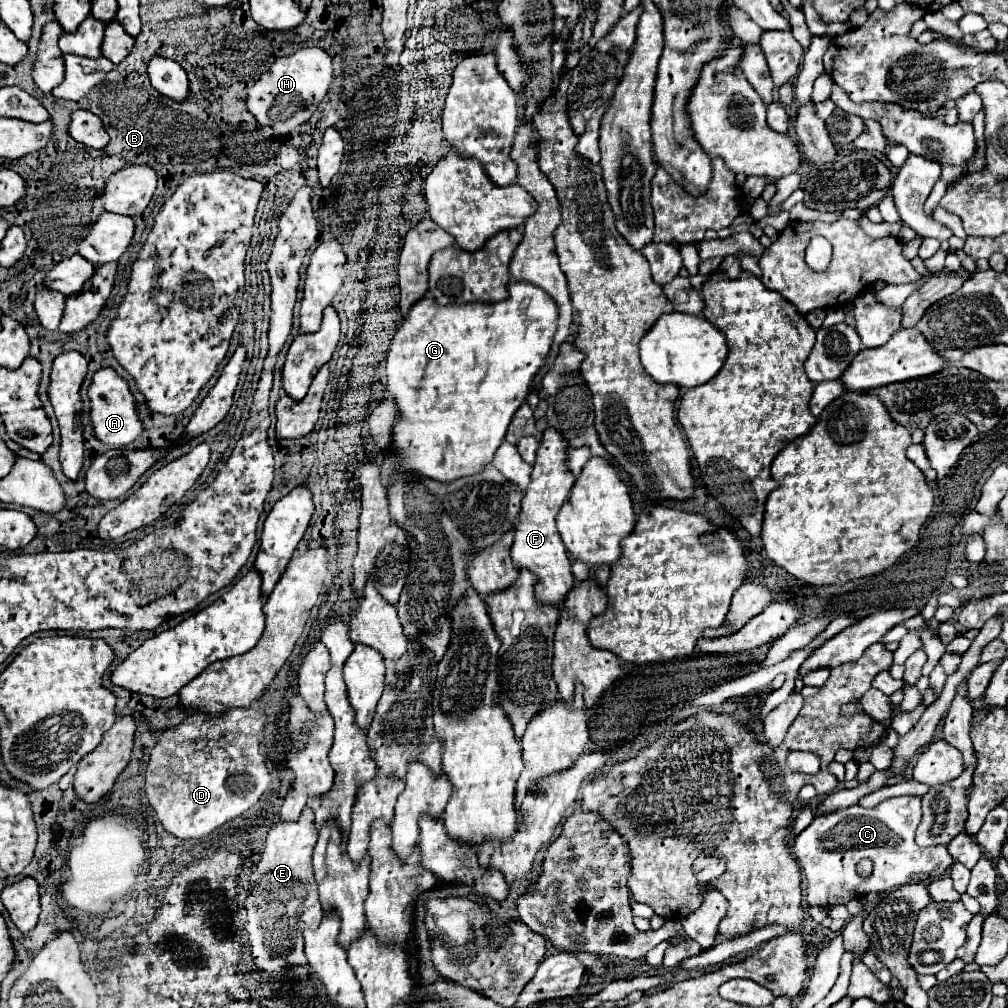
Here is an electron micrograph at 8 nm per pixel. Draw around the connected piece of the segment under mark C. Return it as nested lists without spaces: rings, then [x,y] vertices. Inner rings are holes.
[[[917,796],[887,798],[873,808],[861,808],[855,804],[855,806],[849,806],[847,810],[817,816],[811,822],[811,826],[805,828],[795,838],[795,846],[793,846],[797,862],[801,864],[807,878],[807,902],[811,906],[831,908],[835,904],[847,904],[853,898],[867,896],[869,892],[883,892],[883,890],[899,888],[911,882],[929,882],[929,880],[941,878],[953,864],[953,856],[949,854],[947,846],[919,848],[913,840],[919,822],[921,822],[921,798]],[[861,858],[869,858],[873,862],[873,874],[867,878],[861,878],[855,870],[855,864]]]

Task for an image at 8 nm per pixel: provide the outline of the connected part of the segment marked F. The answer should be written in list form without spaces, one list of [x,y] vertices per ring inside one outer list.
[[[547,428],[541,440],[541,446],[537,450],[537,460],[533,464],[531,472],[531,484],[525,490],[519,522],[515,526],[515,542],[511,548],[511,558],[517,566],[523,566],[531,570],[539,582],[535,586],[537,596],[543,602],[555,602],[561,604],[567,596],[567,592],[575,586],[575,578],[571,574],[571,558],[567,550],[563,550],[563,540],[559,538],[555,516],[567,498],[575,476],[567,468],[567,442],[563,442],[563,436],[555,428]]]

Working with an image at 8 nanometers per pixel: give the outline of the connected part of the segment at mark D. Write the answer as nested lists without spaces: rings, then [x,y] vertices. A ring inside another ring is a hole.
[[[241,708],[241,710],[227,710],[219,718],[209,718],[207,714],[189,714],[179,726],[169,728],[169,730],[165,730],[159,736],[159,742],[151,750],[151,760],[149,760],[147,774],[145,774],[145,800],[155,810],[157,820],[163,824],[163,828],[169,834],[173,834],[177,838],[203,838],[209,832],[213,832],[215,828],[219,828],[221,824],[225,824],[227,820],[241,816],[245,810],[249,810],[261,798],[263,792],[269,790],[271,776],[267,772],[267,766],[265,766],[265,760],[263,760],[263,752],[261,752],[261,746],[263,746],[263,730],[265,730],[265,714],[259,714],[255,708]]]

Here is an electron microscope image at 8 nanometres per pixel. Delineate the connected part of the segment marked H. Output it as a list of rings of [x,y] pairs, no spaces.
[[[301,48],[291,56],[277,58],[271,68],[249,88],[247,110],[259,124],[271,126],[277,136],[287,136],[299,124],[305,124],[325,98],[333,80],[331,58],[321,48]]]

